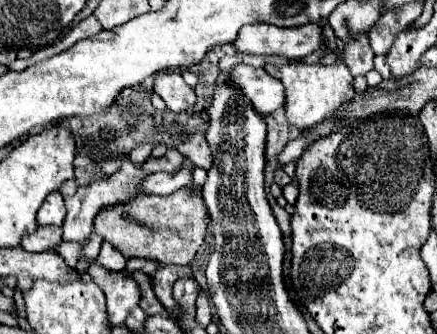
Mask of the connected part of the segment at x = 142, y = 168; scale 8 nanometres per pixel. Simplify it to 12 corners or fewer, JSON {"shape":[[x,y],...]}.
{"shape":[[177,150],[123,160],[105,180],[65,198],[63,240],[85,242],[101,210],[127,204],[155,172],[183,164]]}

